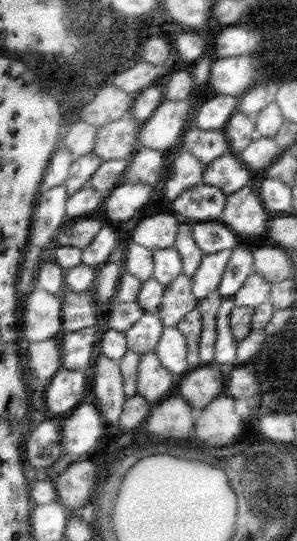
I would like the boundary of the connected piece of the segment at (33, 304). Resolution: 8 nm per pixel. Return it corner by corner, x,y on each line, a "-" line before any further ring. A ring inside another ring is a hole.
36,287
26,299
24,337
26,341
44,341
62,334
62,294
51,294

